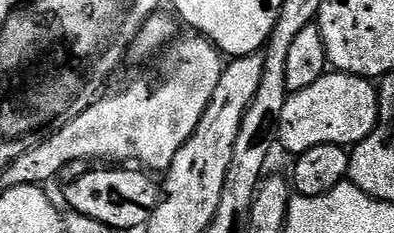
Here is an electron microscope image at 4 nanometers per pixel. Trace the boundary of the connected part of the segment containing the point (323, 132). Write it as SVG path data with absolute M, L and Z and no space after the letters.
M329 71L306 90L291 93L282 106L278 144L291 154L299 154L314 146L361 144L371 134L378 118L377 85L371 79L352 76L348 72Z

